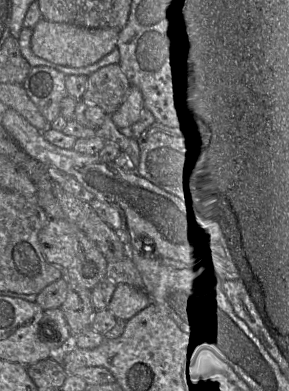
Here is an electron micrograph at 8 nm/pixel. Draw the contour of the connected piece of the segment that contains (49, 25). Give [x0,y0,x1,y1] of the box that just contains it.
[31,19,119,68]

